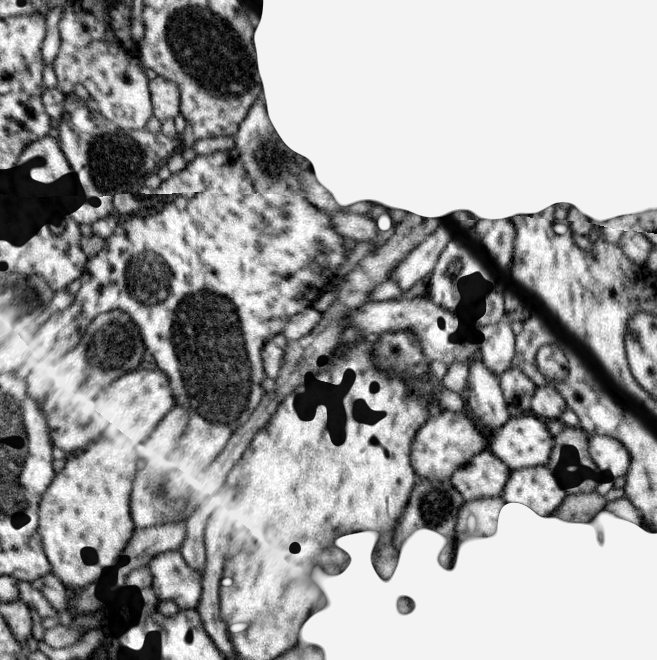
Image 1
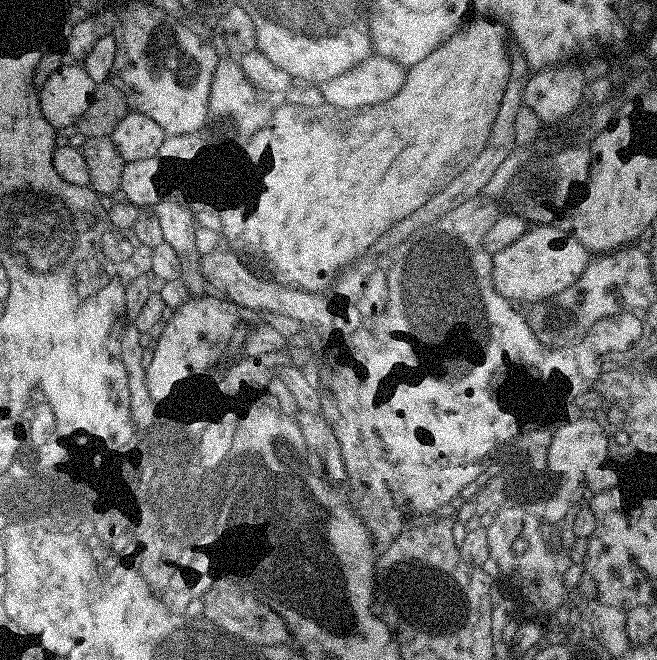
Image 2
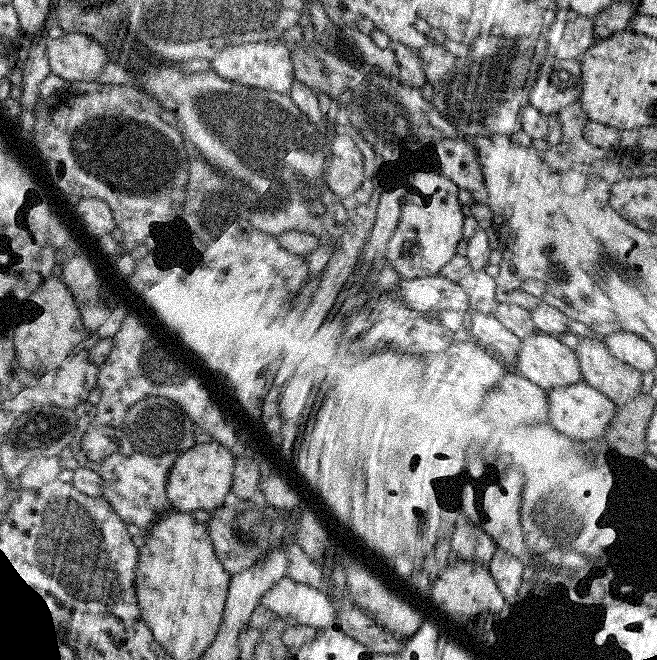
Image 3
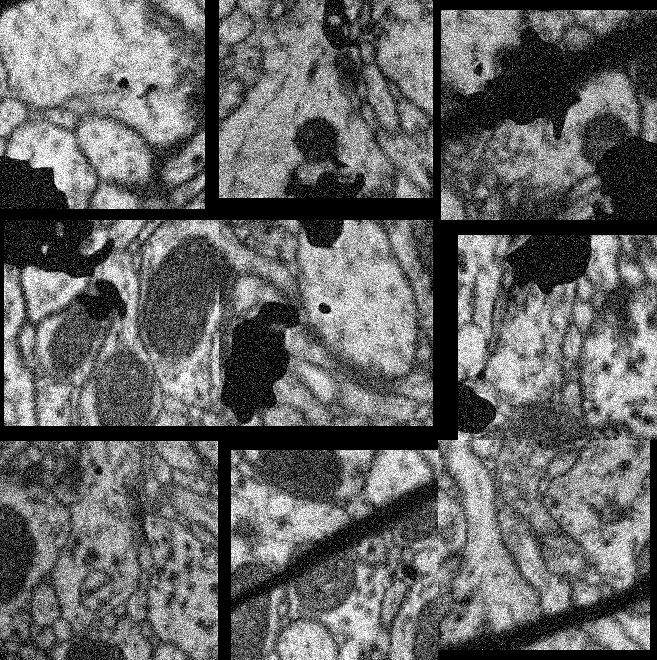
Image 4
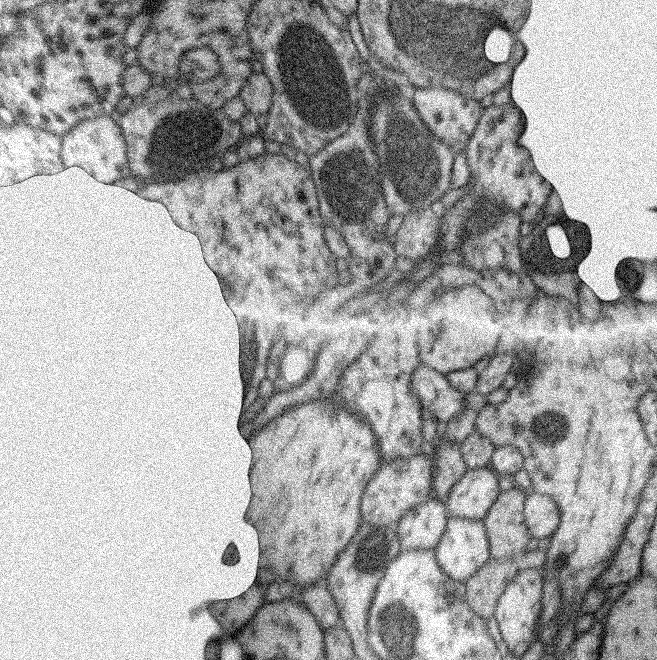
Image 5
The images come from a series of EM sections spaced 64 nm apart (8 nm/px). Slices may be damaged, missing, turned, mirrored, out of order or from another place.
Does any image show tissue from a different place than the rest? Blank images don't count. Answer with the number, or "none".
none

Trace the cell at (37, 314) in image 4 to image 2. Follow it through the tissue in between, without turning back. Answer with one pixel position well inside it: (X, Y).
(236, 613)

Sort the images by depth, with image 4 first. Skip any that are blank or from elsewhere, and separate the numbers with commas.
4, 5, 3, 1, 2

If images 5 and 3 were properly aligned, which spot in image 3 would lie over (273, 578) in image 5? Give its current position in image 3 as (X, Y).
(423, 561)

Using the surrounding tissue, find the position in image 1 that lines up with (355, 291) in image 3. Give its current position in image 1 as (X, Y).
(392, 301)

